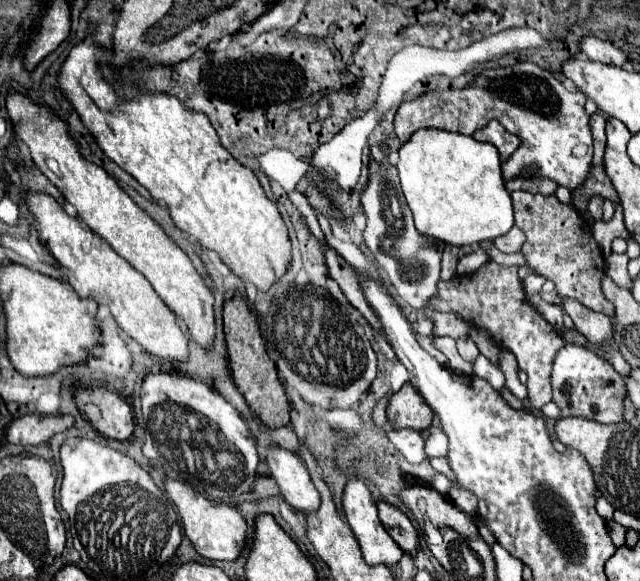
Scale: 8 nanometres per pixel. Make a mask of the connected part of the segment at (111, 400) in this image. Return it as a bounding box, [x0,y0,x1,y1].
[74,388,134,440]

